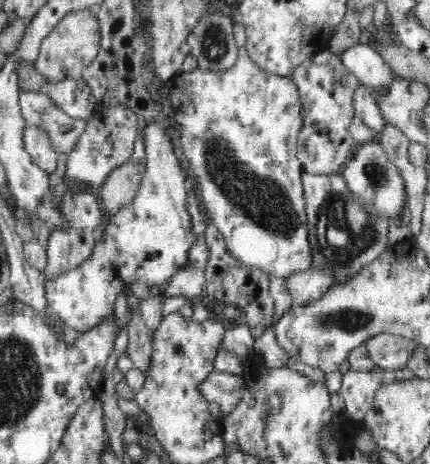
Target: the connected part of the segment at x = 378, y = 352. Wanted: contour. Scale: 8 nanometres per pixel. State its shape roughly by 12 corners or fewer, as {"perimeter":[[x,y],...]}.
{"perimeter":[[386,332],[361,343],[383,370],[405,368],[414,344]]}

